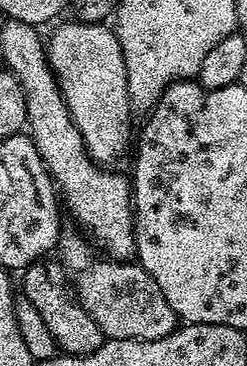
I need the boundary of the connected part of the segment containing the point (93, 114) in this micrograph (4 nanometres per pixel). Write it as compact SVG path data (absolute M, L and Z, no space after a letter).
M70 23L61 25L51 40L49 36L45 44L47 60L91 159L100 168L111 170L119 166L115 164L121 163L126 156L128 159L133 144L133 109L121 42L106 23Z

